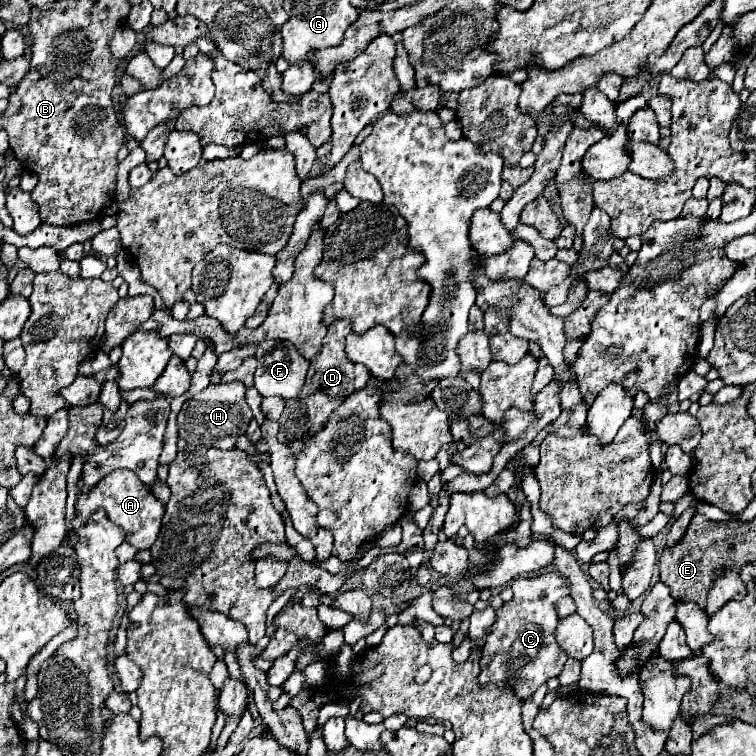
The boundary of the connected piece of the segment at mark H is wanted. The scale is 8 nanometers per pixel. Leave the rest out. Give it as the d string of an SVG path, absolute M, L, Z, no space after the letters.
M238 380L230 384L210 384L204 392L196 394L196 398L188 400L178 414L178 436L190 444L214 446L222 450L232 450L236 446L238 436L242 436L252 420L252 410L244 398L246 386Z

